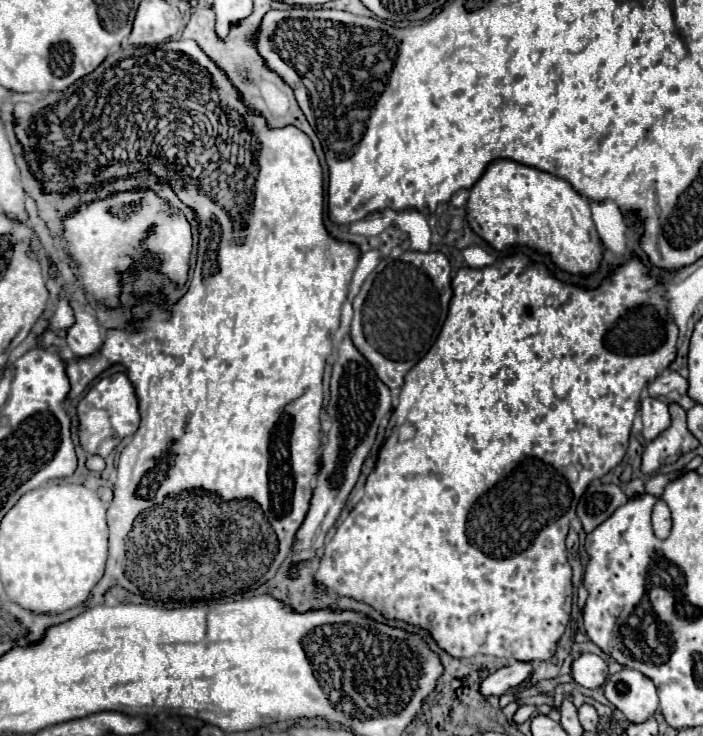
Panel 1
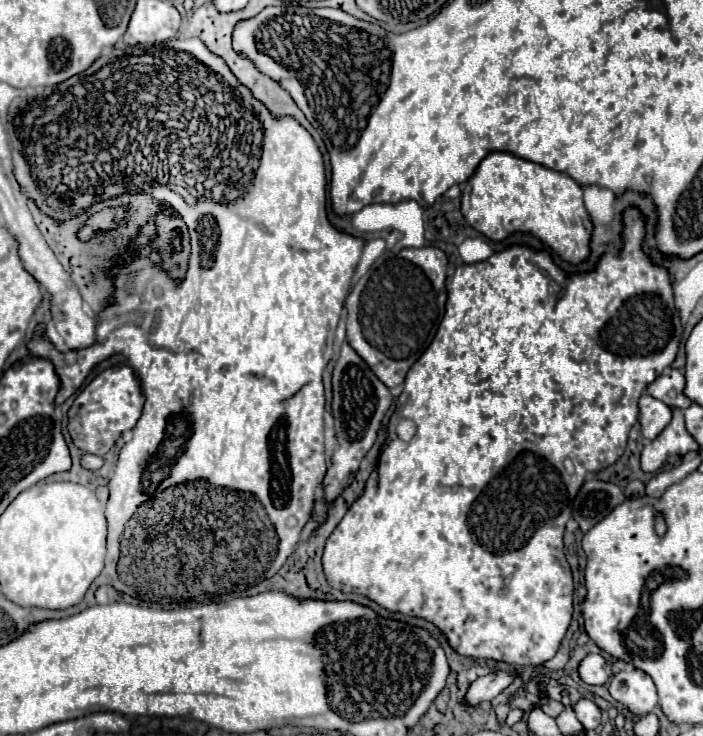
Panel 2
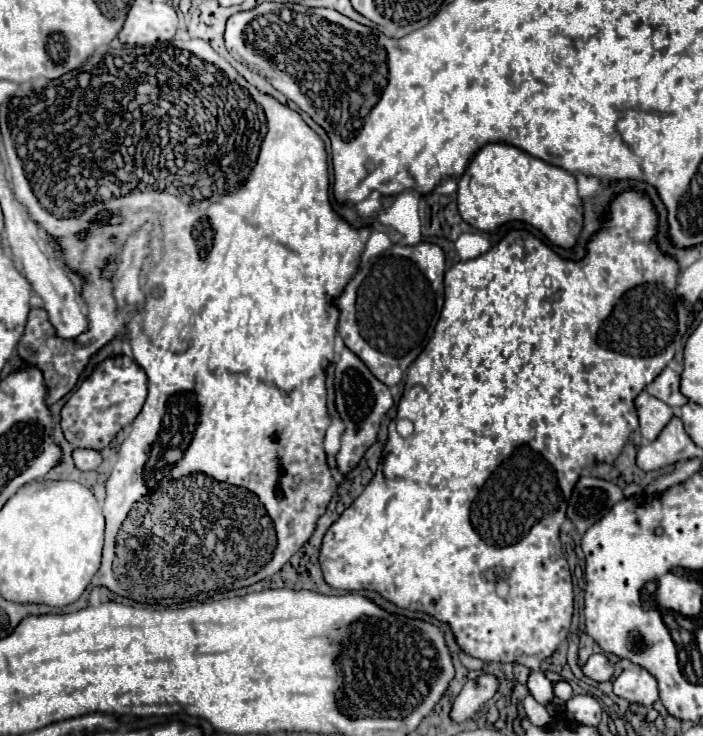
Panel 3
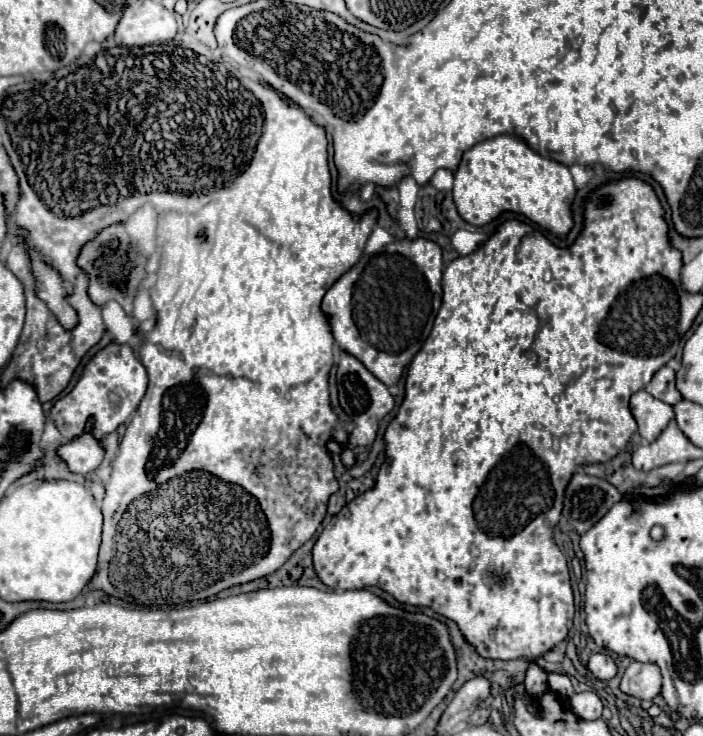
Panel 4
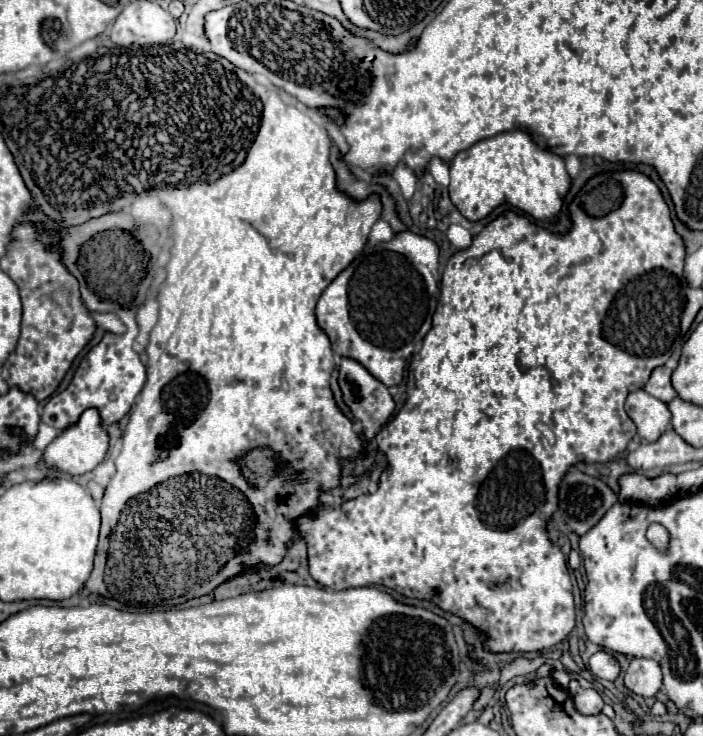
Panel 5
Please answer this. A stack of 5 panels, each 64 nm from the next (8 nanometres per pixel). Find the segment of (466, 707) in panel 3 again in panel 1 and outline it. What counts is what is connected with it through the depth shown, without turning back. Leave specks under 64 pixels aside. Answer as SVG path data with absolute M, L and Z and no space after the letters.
M512 660L508 666L496 670L494 674L486 676L482 682L480 682L480 694L482 696L502 696L504 692L516 688L520 682L524 682L528 676L530 676L530 662L518 662L518 660Z

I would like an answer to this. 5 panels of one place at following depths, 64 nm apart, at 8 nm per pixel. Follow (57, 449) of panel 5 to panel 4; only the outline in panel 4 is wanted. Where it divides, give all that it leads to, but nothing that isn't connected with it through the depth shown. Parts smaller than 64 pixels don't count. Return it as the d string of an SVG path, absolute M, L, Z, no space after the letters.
M88 418L84 434L58 446L58 450L56 450L58 458L62 458L66 462L70 472L88 474L88 472L96 470L104 458L102 442L90 434L92 426L94 426L94 418Z

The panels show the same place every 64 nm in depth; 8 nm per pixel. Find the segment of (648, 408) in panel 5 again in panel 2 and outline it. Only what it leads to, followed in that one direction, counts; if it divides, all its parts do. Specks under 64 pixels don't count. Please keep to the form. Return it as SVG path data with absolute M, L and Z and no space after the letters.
M648 394L640 396L638 408L640 408L642 436L648 440L654 440L668 426L670 418L672 418L672 410L668 404L664 404L662 400L656 400Z

